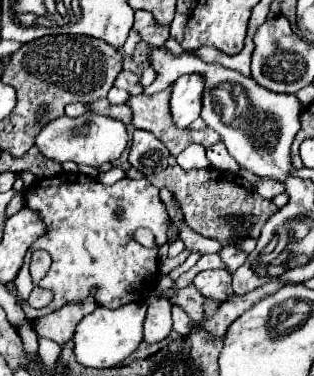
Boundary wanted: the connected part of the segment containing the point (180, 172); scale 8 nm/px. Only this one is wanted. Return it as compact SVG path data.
M179 164L165 168L155 176L143 176L135 168L127 172L129 178L147 178L153 186L163 186L175 194L185 214L187 224L205 238L215 238L221 246L237 244L245 238L259 238L265 220L269 220L277 206L271 200L261 198L251 186L247 186L239 176L225 174L215 168L205 170L183 170Z

